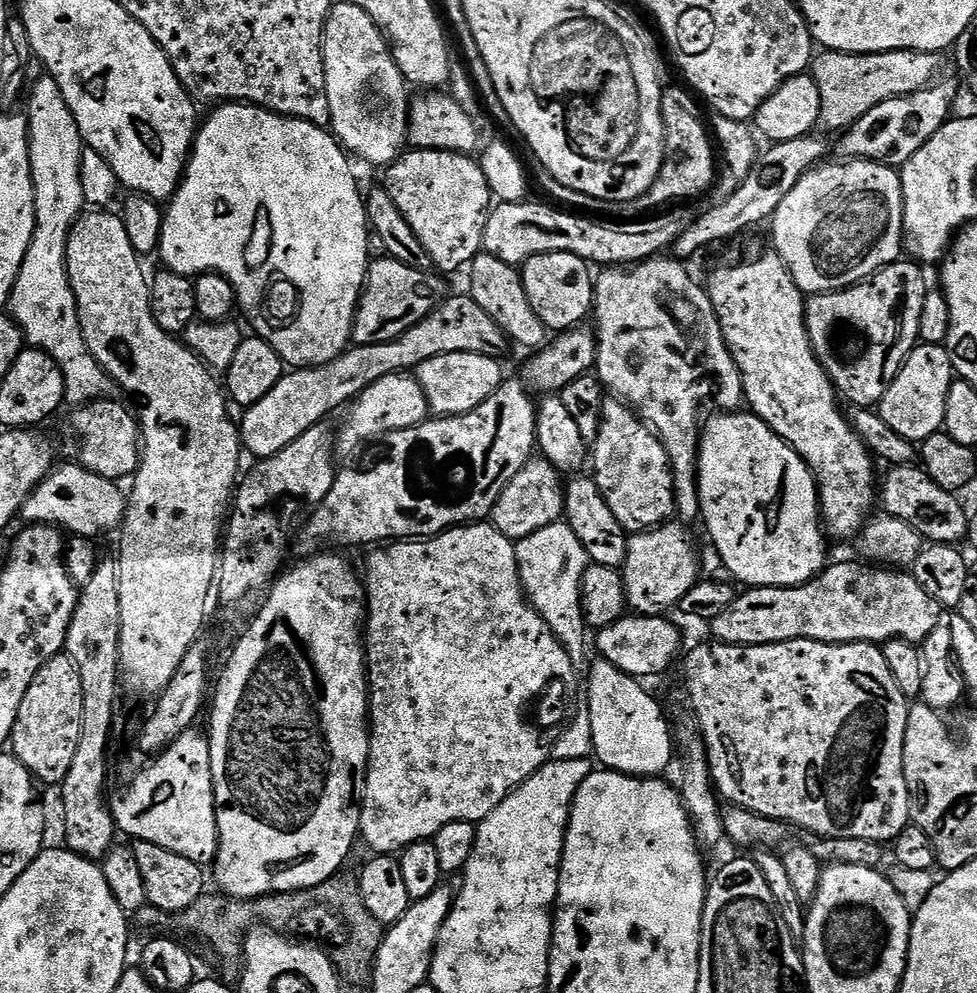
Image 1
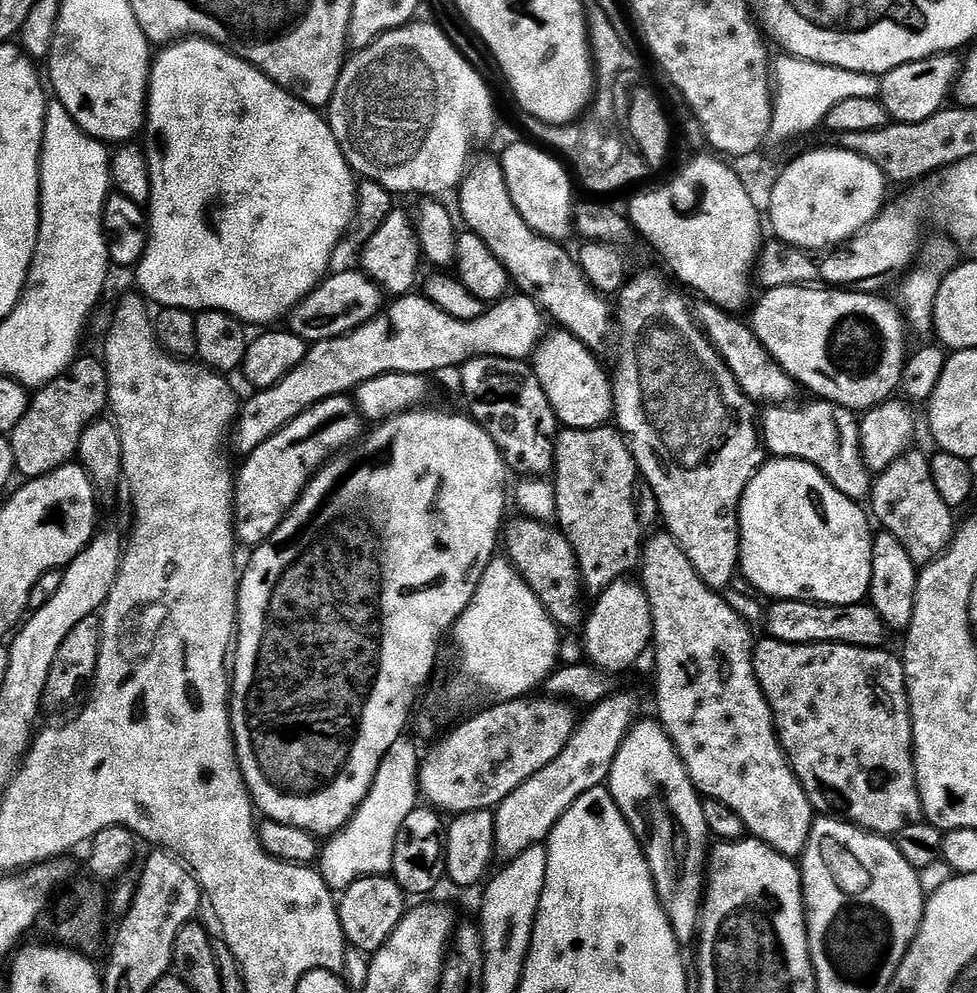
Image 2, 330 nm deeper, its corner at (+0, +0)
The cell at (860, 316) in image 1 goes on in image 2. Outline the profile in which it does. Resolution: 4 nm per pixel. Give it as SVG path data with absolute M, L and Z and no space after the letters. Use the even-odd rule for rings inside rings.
M791 284L769 288L751 309L750 327L774 359L790 373L801 389L809 388L813 397L863 414L885 400L893 399L902 378L906 351L906 321L897 305L868 290L845 290L827 286Z

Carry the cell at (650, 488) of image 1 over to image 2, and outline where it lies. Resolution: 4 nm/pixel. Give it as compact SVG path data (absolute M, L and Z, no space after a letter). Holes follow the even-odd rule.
M666 530L645 539L639 572L652 611L652 644L660 647L656 652L655 715L686 766L692 784L701 797L726 802L726 806L744 820L745 829L755 839L784 856L803 857L814 809L780 744L772 711L754 674L754 639L747 622L720 597L723 595L717 589L702 582L680 543Z

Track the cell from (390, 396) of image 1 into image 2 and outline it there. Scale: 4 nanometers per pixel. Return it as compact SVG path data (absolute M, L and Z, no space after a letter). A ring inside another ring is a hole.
M347 395L331 396L322 402L318 402L313 408L308 408L299 416L294 418L278 434L266 438L262 446L255 448L253 452L247 453L245 462L238 468L236 476L236 538L241 545L249 544L255 546L263 540L268 540L274 530L282 523L288 511L300 501L300 496L306 490L312 477L332 459L333 455L349 446L357 443L365 435L366 421L360 415L355 399Z

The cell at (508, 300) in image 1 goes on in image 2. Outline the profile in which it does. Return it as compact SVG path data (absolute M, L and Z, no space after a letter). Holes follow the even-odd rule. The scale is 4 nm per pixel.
M556 330L556 333L549 335L536 349L530 360L530 367L550 406L554 410L557 421L564 428L603 428L613 419L616 407L614 406L614 394L612 393L612 381L609 373L604 373L602 365L596 361L597 353L587 348L578 338L563 330Z

